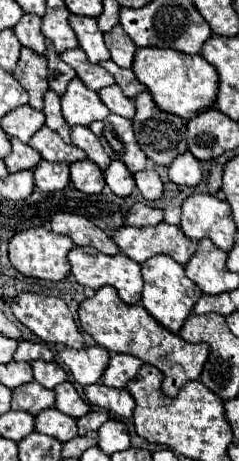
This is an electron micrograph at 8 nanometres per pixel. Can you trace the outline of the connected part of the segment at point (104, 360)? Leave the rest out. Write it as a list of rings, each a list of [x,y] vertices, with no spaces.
[[[99,345],[83,347],[83,349],[63,347],[59,349],[59,357],[69,367],[75,381],[83,387],[97,383],[109,363],[109,351],[105,351]]]

